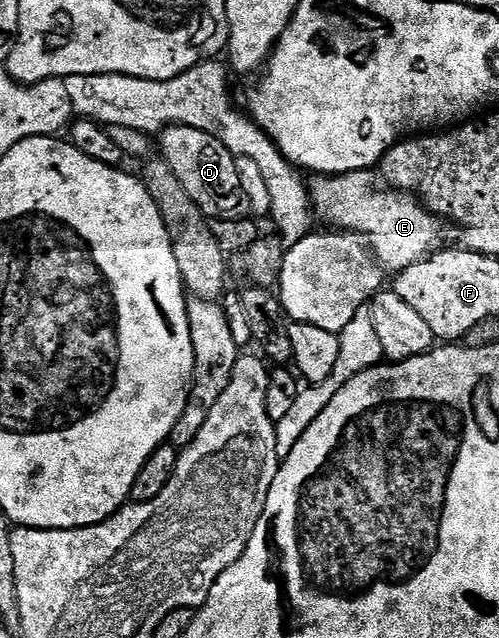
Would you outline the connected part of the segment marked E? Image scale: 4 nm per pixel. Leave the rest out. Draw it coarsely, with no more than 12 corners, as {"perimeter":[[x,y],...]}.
{"perimeter":[[374,171],[314,177],[324,225],[388,273],[440,251],[444,221]]}

